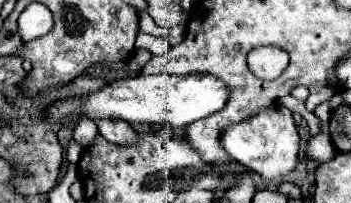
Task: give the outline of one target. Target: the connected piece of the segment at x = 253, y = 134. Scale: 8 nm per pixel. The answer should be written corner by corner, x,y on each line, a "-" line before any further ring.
269,106
257,116
229,126
221,136
221,144
233,160
241,162
265,180
287,178
299,162
299,134
293,116
285,106

